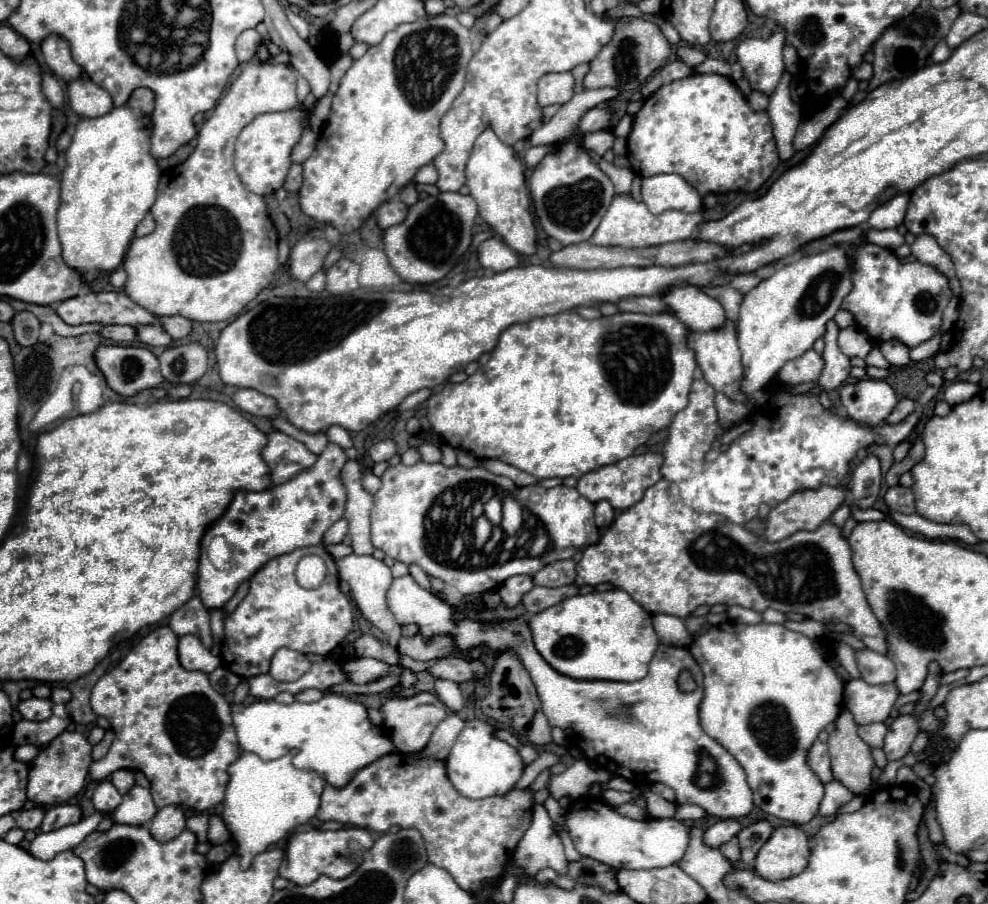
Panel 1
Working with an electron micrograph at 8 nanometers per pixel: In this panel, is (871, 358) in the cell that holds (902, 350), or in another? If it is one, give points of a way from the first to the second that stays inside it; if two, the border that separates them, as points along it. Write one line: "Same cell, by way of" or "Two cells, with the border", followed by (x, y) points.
Two cells, with the border (878, 345), (881, 349), (881, 352), (884, 354), (886, 361), (889, 363), (890, 368)

